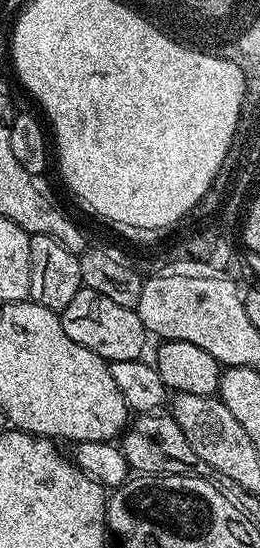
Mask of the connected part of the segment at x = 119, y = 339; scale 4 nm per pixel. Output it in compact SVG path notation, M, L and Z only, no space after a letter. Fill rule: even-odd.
M82 286L75 297L71 297L71 305L60 313L63 333L75 341L75 345L83 345L83 349L91 349L100 359L111 364L115 361L131 361L140 359L146 353L145 339L147 332L143 321L136 310L118 305L111 297L103 297L103 293L95 293L95 289Z

